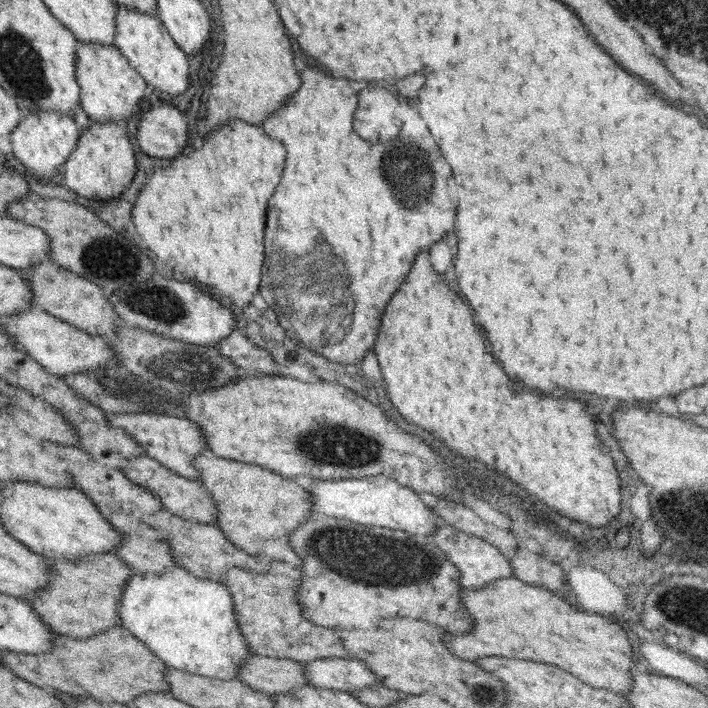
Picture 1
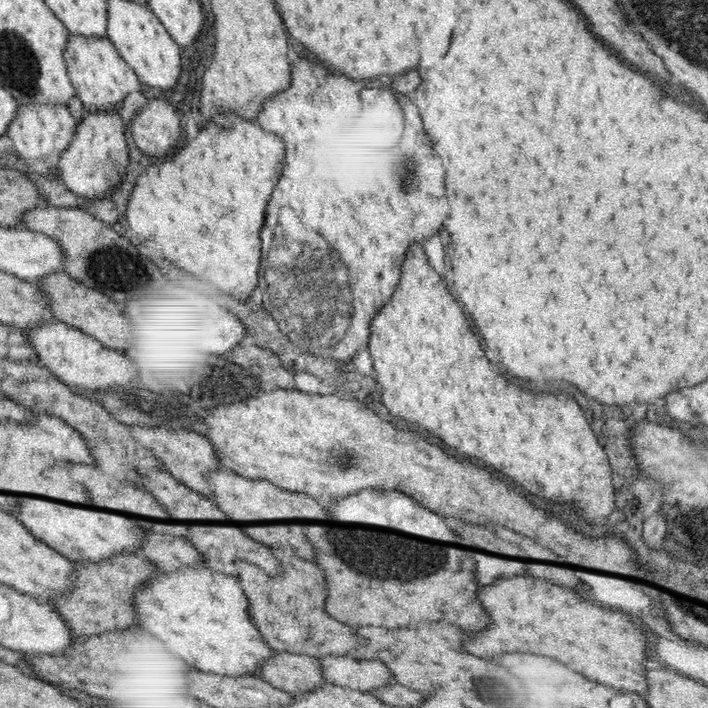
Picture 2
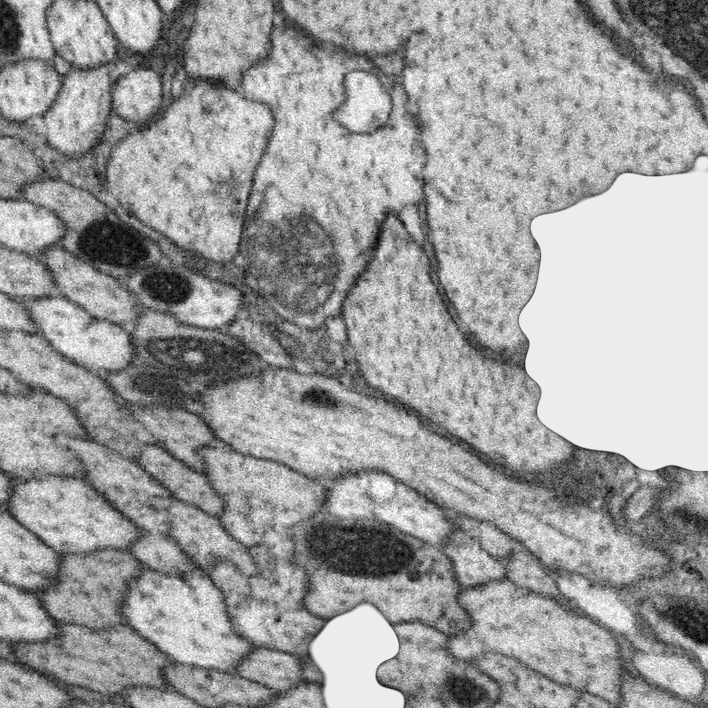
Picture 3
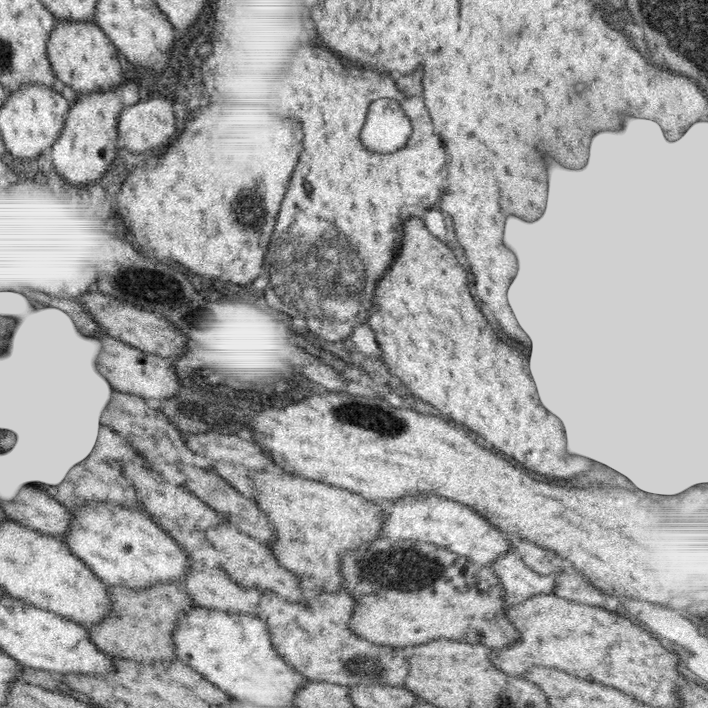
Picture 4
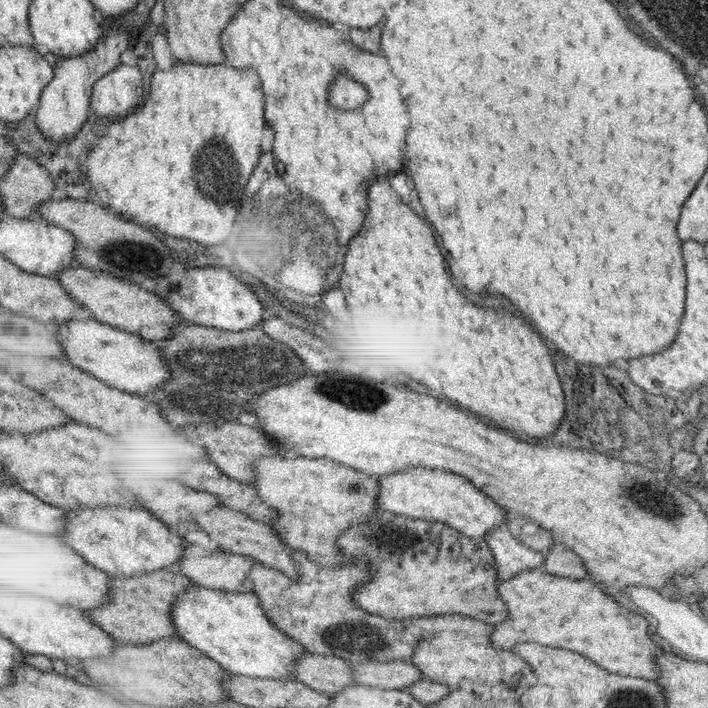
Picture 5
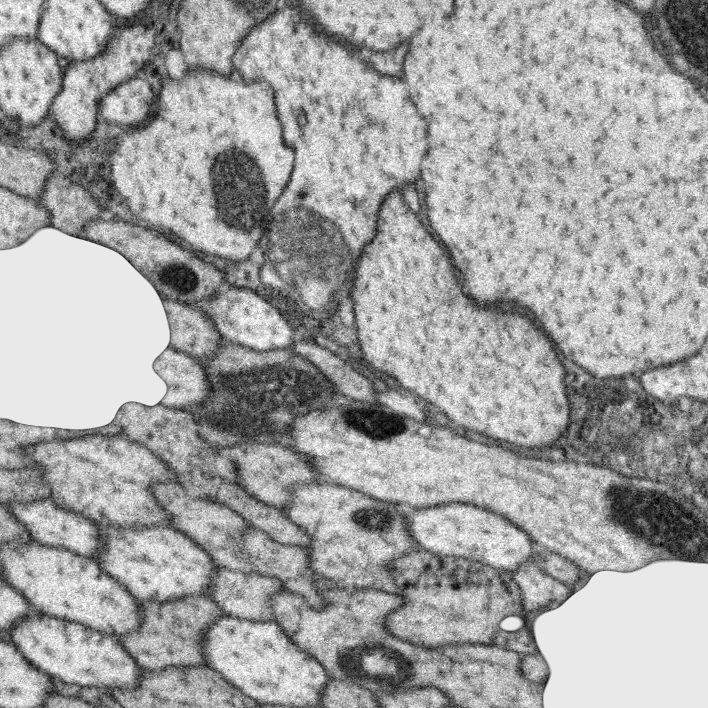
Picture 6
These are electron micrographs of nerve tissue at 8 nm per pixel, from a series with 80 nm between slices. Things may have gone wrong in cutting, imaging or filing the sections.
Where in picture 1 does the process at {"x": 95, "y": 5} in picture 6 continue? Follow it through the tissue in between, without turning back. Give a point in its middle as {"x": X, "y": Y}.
{"x": 112, "y": 90}

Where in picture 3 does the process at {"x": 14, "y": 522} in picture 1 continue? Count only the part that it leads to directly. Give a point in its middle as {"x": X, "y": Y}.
{"x": 66, "y": 512}

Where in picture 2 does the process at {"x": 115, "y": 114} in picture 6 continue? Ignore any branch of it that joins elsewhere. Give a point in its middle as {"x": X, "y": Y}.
{"x": 156, "y": 127}

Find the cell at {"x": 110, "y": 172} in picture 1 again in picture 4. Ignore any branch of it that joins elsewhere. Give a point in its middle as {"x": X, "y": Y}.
{"x": 88, "y": 144}

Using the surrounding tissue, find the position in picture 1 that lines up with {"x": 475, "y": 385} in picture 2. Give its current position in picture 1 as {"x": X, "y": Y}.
{"x": 476, "y": 378}

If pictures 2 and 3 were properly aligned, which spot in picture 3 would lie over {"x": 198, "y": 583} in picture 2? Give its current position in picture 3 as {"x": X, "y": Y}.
{"x": 165, "y": 573}

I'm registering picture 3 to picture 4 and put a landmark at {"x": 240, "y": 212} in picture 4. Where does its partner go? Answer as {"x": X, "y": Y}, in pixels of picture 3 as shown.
{"x": 217, "y": 180}

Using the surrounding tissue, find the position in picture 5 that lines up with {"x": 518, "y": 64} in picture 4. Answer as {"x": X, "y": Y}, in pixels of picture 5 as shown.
{"x": 489, "y": 31}

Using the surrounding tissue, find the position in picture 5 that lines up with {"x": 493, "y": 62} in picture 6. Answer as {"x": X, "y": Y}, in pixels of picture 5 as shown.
{"x": 467, "y": 37}

